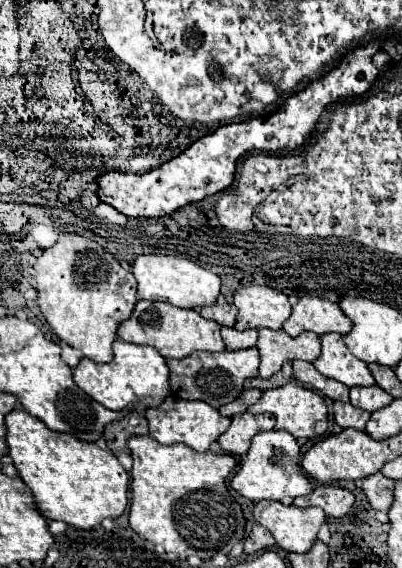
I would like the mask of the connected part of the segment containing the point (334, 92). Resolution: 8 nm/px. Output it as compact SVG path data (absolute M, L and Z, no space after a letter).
M376 41L352 49L340 61L338 67L334 67L324 77L312 81L304 91L298 91L296 95L288 97L282 103L282 107L270 117L256 117L256 119L248 119L242 123L224 125L216 129L212 135L198 139L186 151L182 151L178 157L170 159L158 169L152 169L142 175L122 173L122 171L110 171L110 173L100 175L96 179L98 199L102 203L112 205L116 211L124 213L126 217L164 217L188 203L202 201L230 187L234 179L234 165L240 155L252 149L262 149L262 151L296 149L314 131L314 125L328 103L338 101L342 97L356 95L356 93L364 93L374 83L374 79L380 75L378 67L374 67L372 63L372 57L378 49L382 49L382 45Z

